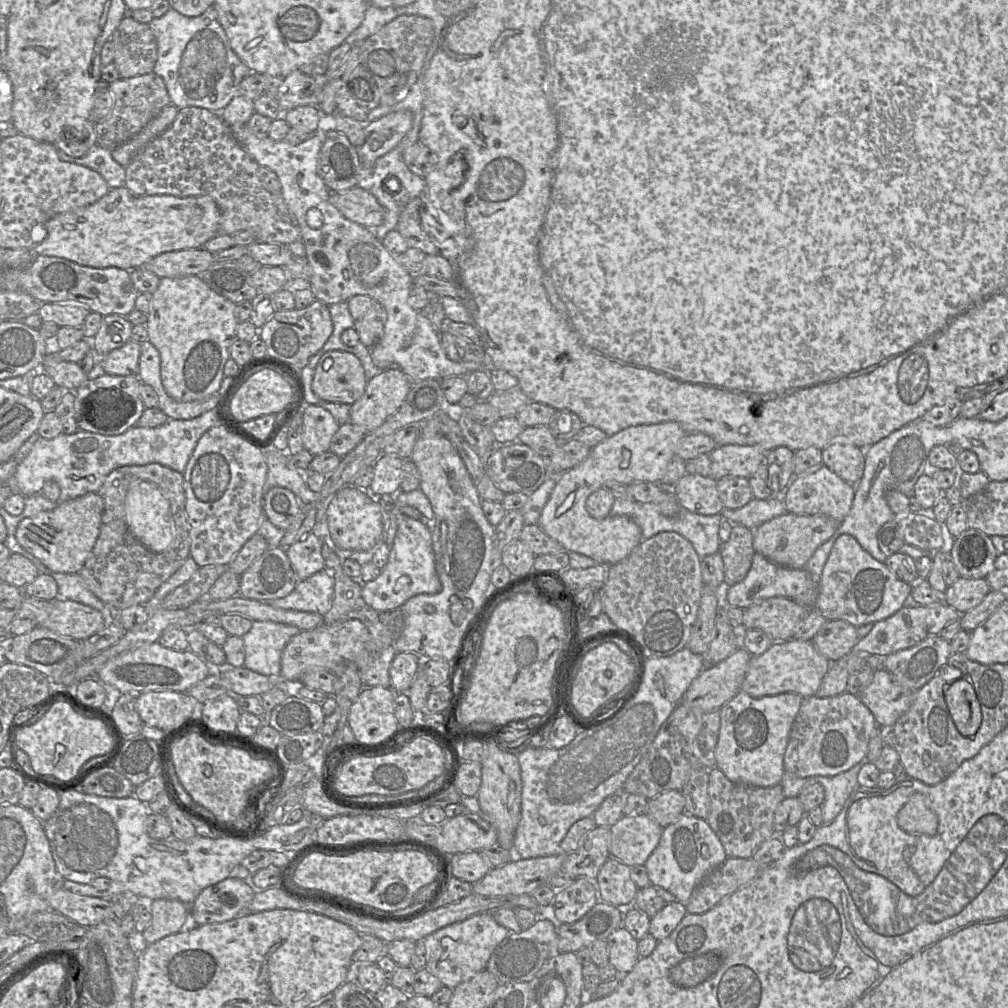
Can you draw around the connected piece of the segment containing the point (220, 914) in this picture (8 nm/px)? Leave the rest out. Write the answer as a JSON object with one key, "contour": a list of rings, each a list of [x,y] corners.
{"contour":[[[228,877],[214,885],[206,887],[197,896],[195,901],[189,906],[190,922],[197,925],[220,923],[241,917],[242,910],[247,907],[255,895],[255,888],[250,884],[250,880],[241,880],[235,877]]]}

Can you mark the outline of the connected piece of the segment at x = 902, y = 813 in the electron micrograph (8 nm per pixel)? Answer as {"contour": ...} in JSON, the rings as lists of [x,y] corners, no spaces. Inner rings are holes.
{"contour":[[[921,793],[913,794],[897,814],[897,824],[911,834],[934,835],[937,832],[938,816],[925,803]]]}

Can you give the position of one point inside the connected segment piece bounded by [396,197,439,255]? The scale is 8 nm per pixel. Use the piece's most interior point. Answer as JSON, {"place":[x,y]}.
{"place":[409,225]}

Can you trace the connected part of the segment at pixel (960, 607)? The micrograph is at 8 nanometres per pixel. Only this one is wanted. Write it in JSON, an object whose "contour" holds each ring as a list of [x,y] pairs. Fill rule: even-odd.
{"contour":[[[959,577],[944,593],[944,602],[961,615],[979,605],[991,591],[986,578]]]}

